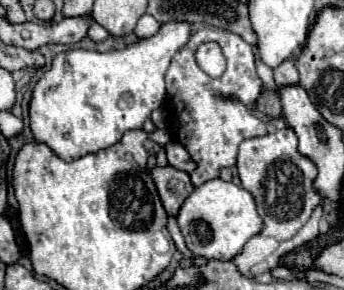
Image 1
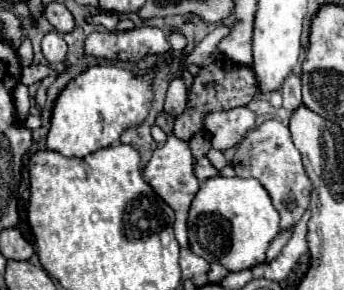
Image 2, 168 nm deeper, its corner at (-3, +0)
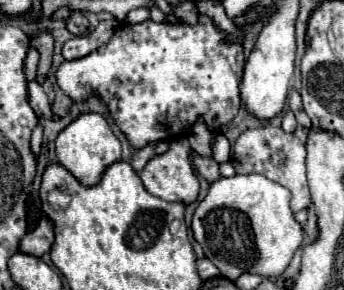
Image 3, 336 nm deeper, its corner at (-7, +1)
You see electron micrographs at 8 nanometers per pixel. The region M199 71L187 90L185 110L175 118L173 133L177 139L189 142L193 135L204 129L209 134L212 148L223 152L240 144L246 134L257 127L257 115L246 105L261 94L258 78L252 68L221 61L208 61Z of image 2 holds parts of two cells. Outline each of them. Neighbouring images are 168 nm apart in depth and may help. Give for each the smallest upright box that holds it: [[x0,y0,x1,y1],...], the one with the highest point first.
[[173,61,261,142],[203,106,257,151]]

